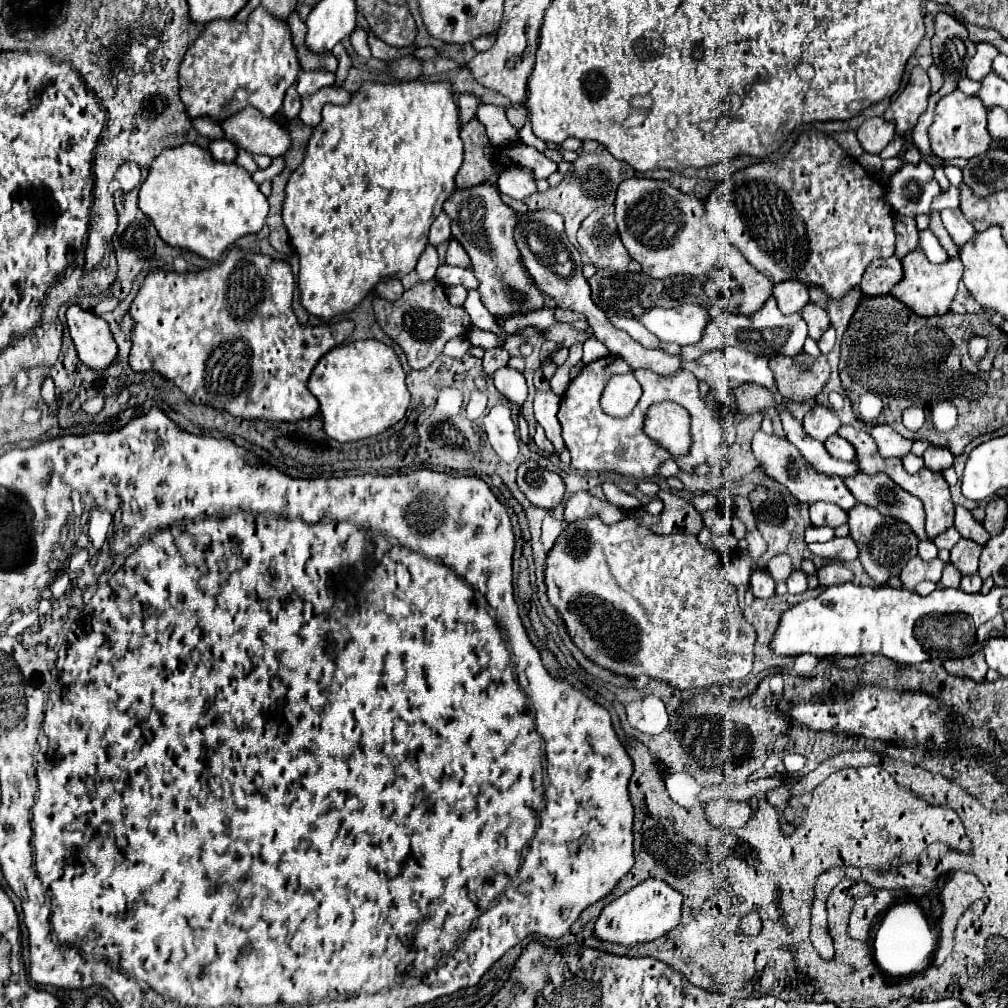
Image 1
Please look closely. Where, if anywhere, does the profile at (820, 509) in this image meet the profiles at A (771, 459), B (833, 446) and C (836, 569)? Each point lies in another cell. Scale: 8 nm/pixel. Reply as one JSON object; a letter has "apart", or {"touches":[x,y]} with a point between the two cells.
{"A":{"touches":[830,502]},"B":"apart","C":"apart"}

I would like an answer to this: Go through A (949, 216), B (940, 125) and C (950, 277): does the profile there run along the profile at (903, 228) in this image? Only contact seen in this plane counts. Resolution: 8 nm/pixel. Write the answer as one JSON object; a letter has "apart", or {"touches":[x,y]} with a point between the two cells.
{"A":"apart","B":"apart","C":{"touches":[910,252]}}

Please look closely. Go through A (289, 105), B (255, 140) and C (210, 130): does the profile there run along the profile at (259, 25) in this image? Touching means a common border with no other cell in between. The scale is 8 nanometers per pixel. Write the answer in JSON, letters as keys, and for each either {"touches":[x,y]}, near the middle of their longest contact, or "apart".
{"A":{"touches":[284,96]},"B":{"touches":[244,107]},"C":{"touches":[207,116]}}

